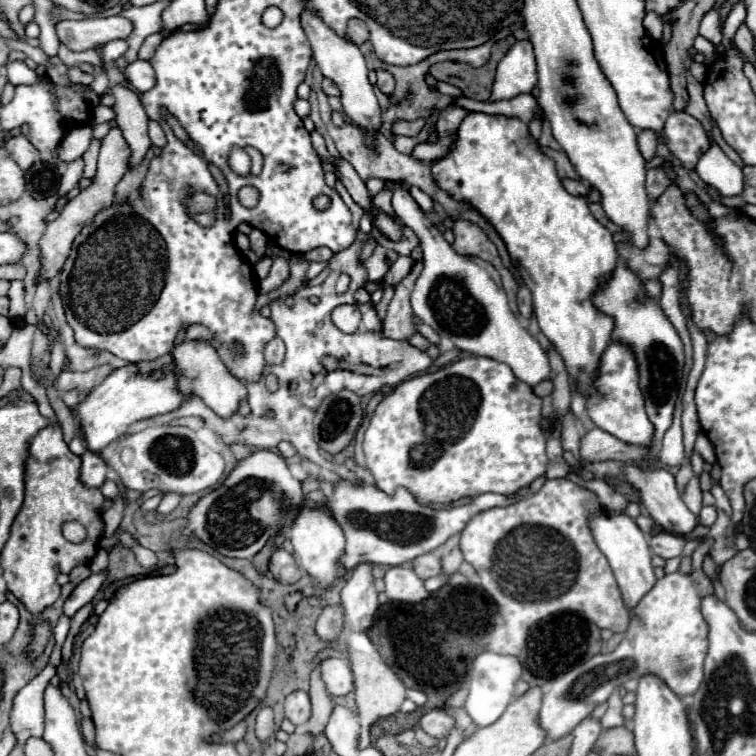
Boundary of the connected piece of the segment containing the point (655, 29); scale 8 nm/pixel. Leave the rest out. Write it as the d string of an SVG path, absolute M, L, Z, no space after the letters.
M647 14L645 20L643 20L643 24L649 30L651 38L661 40L661 34L663 34L663 18L661 18L661 14Z

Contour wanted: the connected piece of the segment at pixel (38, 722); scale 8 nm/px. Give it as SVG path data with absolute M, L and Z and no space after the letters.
M45 666L43 672L33 678L13 700L11 710L11 730L17 736L17 740L23 744L29 736L43 736L43 690L49 684L49 680L55 676L53 666Z

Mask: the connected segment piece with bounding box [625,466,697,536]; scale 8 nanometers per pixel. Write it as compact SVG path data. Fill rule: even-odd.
M625 468L625 476L627 480L641 490L641 502L645 504L649 516L665 530L677 536L687 536L695 530L697 526L697 516L683 504L679 490L675 486L675 476L663 468L655 468L655 470L641 470L641 468Z

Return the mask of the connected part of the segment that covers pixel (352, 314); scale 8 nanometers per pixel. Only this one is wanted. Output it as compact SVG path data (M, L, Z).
M355 304L337 306L331 316L333 316L333 324L335 324L341 332L345 332L345 334L357 332L357 326L361 324L361 312L357 310Z

